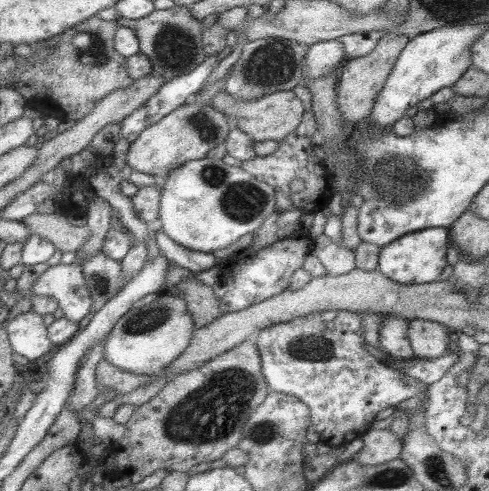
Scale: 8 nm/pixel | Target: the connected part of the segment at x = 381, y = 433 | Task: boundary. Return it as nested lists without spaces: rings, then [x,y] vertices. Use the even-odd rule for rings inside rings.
[[[367,429],[361,436],[362,447],[353,460],[362,465],[374,465],[397,459],[402,440],[389,429]]]

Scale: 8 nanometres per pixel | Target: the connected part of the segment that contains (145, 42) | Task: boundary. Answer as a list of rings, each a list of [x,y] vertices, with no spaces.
[[[174,5],[164,10],[153,9],[147,16],[137,20],[121,16],[115,21],[117,25],[133,29],[138,38],[138,51],[150,60],[151,76],[162,76],[165,81],[184,76],[207,55],[202,43],[201,19],[193,18],[189,7]]]

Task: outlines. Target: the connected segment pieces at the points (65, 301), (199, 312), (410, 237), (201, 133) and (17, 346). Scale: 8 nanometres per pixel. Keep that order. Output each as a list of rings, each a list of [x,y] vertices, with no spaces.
[[[57,264],[50,266],[32,283],[31,295],[45,295],[55,299],[63,317],[73,324],[84,323],[92,300],[84,283],[80,266]]]
[[[191,274],[189,279],[177,283],[171,289],[183,295],[195,328],[205,327],[205,325],[211,324],[213,320],[222,315],[218,298],[215,298],[212,287],[195,279],[195,274]]]
[[[442,227],[425,228],[399,236],[393,243],[380,247],[377,270],[389,280],[405,285],[440,281],[440,274],[447,266],[445,254],[451,245],[449,239],[448,228]]]
[[[185,102],[169,114],[162,116],[155,124],[144,128],[137,138],[130,142],[125,162],[137,172],[165,176],[188,160],[205,157],[208,150],[226,141],[230,129],[228,118],[217,112],[210,104]]]
[[[31,310],[7,321],[5,331],[12,353],[20,354],[27,360],[37,360],[55,348],[47,338],[47,326],[43,323],[42,316]]]

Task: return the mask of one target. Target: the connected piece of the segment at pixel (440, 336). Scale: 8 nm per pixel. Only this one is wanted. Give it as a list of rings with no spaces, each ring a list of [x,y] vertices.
[[[410,319],[407,324],[407,340],[415,358],[437,358],[447,349],[451,332],[444,325],[430,320]]]

